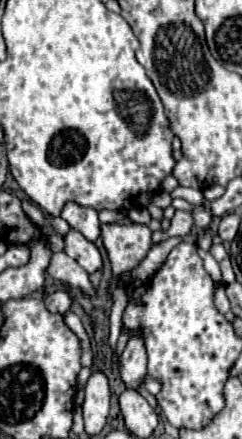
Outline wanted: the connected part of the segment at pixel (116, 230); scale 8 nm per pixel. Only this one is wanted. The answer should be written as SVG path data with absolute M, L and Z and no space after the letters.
M136 223L102 225L102 239L116 277L138 267L152 247L152 231Z

